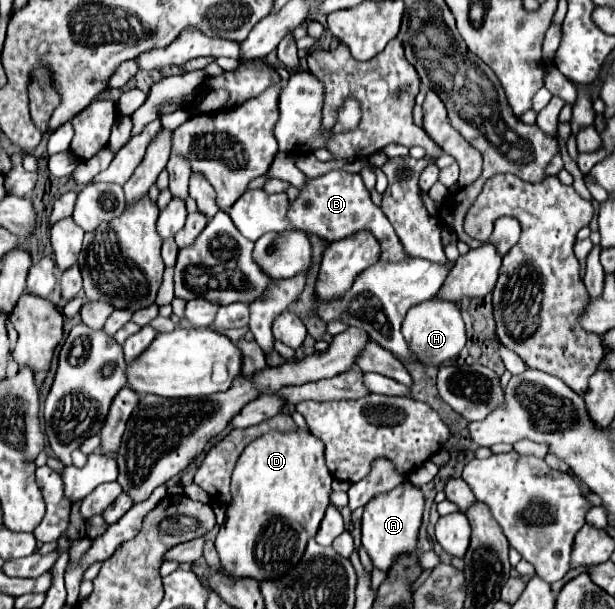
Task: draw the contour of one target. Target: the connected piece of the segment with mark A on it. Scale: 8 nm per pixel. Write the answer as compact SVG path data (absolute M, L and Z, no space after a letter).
M411 482L399 484L397 488L393 488L389 492L381 492L365 504L363 522L361 522L363 546L367 548L375 568L387 572L391 568L395 556L415 552L419 526L423 520L423 508L425 508L423 492L419 486L413 486Z

